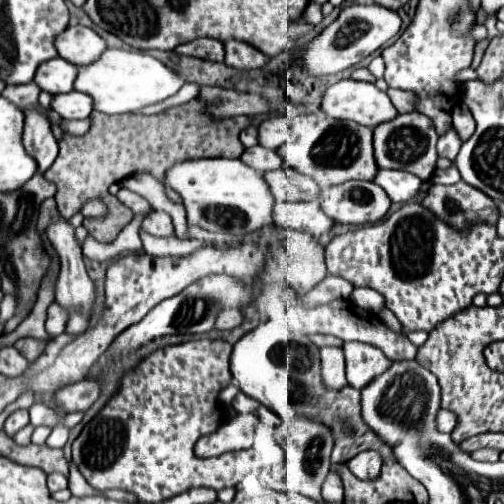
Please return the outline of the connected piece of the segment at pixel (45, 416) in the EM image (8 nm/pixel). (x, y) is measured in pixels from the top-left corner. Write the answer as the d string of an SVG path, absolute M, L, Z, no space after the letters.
M35 402L35 404L29 408L29 414L31 414L31 424L33 424L33 426L45 424L45 426L51 428L51 426L57 424L57 416L51 414L51 410L45 408L45 406L41 406L39 402Z

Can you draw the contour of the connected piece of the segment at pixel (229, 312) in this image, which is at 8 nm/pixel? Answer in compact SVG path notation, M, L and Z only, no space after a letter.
M225 308L219 312L217 320L215 320L215 330L231 330L235 326L241 324L241 312L237 308Z

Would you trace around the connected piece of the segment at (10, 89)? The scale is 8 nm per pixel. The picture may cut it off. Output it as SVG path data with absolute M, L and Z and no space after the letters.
M29 82L29 84L19 84L19 86L7 86L3 90L3 94L7 98L13 98L13 102L17 102L17 106L21 106L21 110L25 106L29 106L29 102L35 102L37 96L39 96L39 86L35 82Z

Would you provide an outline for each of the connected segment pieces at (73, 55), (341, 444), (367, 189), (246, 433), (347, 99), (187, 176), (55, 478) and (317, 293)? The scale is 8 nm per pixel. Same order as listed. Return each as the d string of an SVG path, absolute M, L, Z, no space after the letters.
M71 26L57 38L57 52L61 58L77 64L87 66L95 62L107 48L107 42L87 26Z
M307 338L291 342L289 354L291 354L289 374L293 386L293 406L299 414L321 418L321 422L331 426L335 434L335 448L331 454L331 462L349 462L351 458L355 458L355 454L365 450L377 450L383 456L383 462L391 462L393 450L385 442L381 442L381 438L377 438L377 434L361 418L361 404L359 404L361 398L357 388L345 386L341 390L325 390L319 374L319 348L311 344Z
M361 180L323 188L319 204L339 224L375 224L391 208L391 200L381 186Z
M237 414L223 422L215 432L203 436L195 444L197 456L221 456L223 452L247 450L253 446L253 434L259 418L255 414Z
M339 80L329 86L321 98L321 108L333 118L353 120L369 128L389 122L399 114L385 92L375 84L357 80Z
M203 158L193 162L179 162L169 170L165 176L165 182L169 188L177 190L183 198L183 206L187 210L187 222L195 222L197 226L213 232L233 232L233 234L245 234L255 232L267 224L273 224L273 206L275 196L265 182L263 174L251 166L247 166L241 160L227 160L227 158Z
M53 472L53 474L49 474L49 478L47 478L47 486L49 486L51 492L63 490L63 488L67 488L67 476L63 476L63 474L59 474L59 472Z
M327 274L307 294L297 294L297 300L303 306L319 306L319 304L327 304L337 298L349 298L351 290L353 290L351 282L347 282L345 278L339 278L335 274Z

